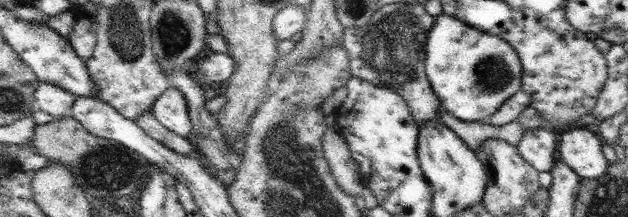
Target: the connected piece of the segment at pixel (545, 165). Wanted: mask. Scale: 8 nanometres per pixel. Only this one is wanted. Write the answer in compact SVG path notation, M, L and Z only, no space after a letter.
M545 128L528 129L524 131L518 152L522 159L530 163L539 172L551 172L558 157L559 133Z

